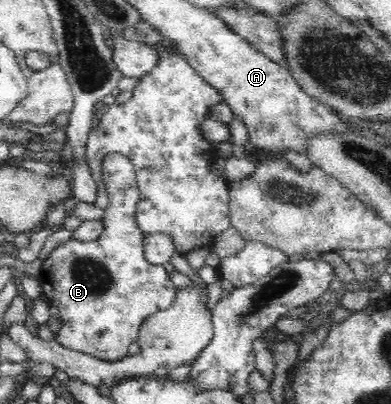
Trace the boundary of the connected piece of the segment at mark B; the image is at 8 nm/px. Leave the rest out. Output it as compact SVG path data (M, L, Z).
M109 153L102 160L102 177L111 204L104 210L104 230L97 240L81 242L69 239L58 244L43 260L38 279L50 306L56 306L62 320L54 339L74 351L83 352L98 359L118 361L127 356L130 344L137 342L139 330L149 316L173 306L178 288L171 282L171 276L163 265L154 265L145 257L145 232L137 223L137 206L140 201L138 184L135 181L133 163L121 153Z

